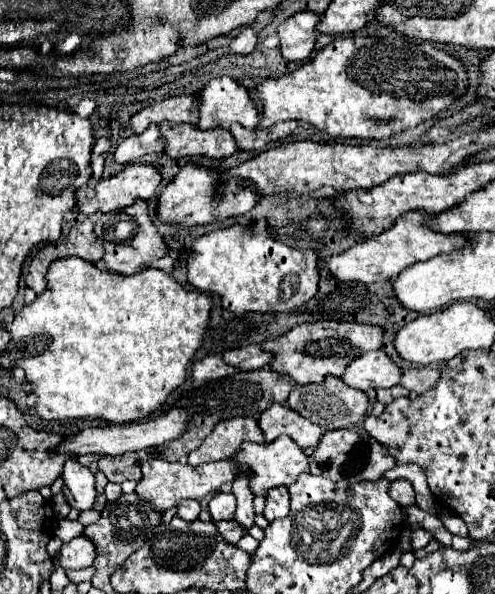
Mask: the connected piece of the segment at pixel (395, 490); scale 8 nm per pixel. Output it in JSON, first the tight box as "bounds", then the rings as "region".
{"bounds":[388,479,416,507],"region":[[[406,479],[394,481],[394,483],[390,485],[390,491],[388,491],[388,493],[390,493],[390,497],[392,497],[398,505],[402,505],[402,507],[410,507],[410,505],[416,503],[416,491],[414,491],[412,483],[406,481]]]}

